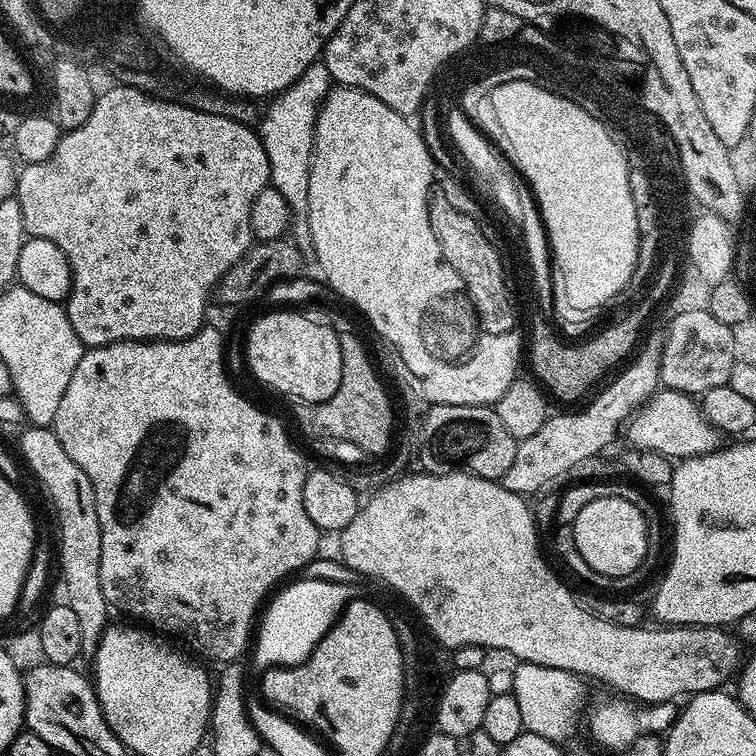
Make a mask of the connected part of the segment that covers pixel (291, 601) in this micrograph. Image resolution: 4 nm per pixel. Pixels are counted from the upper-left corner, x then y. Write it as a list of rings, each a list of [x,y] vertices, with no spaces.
[[[300,580],[297,584],[291,584],[284,586],[289,588],[281,587],[271,597],[272,605],[270,600],[263,609],[262,619],[258,624],[258,635],[254,640],[254,651],[251,653],[257,673],[270,674],[283,668],[308,664],[311,656],[316,656],[320,644],[324,644],[326,634],[332,633],[330,626],[335,626],[337,618],[340,617],[346,589],[342,583],[331,584],[328,580]]]

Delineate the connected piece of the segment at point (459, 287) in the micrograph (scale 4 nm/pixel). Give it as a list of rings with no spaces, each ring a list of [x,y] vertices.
[[[336,84],[328,89],[326,98],[320,106],[320,113],[316,119],[316,138],[312,154],[312,165],[310,166],[310,186],[308,187],[308,210],[306,219],[308,221],[308,232],[312,236],[312,252],[324,271],[327,287],[332,287],[344,300],[349,300],[366,319],[372,323],[372,328],[400,355],[404,368],[420,380],[419,395],[429,405],[449,404],[450,406],[485,406],[495,405],[502,394],[506,394],[512,381],[517,379],[520,368],[520,356],[522,360],[522,344],[520,348],[519,331],[513,330],[504,334],[488,334],[480,328],[479,318],[472,305],[472,300],[464,286],[462,278],[444,260],[440,249],[440,240],[431,226],[431,214],[429,212],[429,192],[434,185],[432,179],[432,168],[434,161],[427,142],[421,129],[417,127],[409,117],[395,112],[386,102],[374,98],[374,94],[364,92],[361,88],[350,88],[347,84]]]

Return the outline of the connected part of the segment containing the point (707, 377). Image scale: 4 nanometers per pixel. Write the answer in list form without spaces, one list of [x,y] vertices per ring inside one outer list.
[[[709,310],[687,311],[671,317],[668,333],[660,345],[660,382],[664,388],[685,392],[693,398],[728,383],[730,370],[738,363],[735,358],[733,327],[720,322]]]

